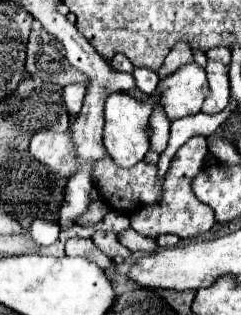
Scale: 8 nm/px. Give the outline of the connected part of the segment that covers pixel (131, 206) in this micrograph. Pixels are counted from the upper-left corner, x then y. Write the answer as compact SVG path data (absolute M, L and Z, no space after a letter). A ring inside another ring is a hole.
M110 156L94 162L94 186L100 190L102 200L122 214L134 214L138 208L156 204L162 182L156 178L156 166L150 166L146 162L138 162L134 168L118 168L114 162L110 162Z

